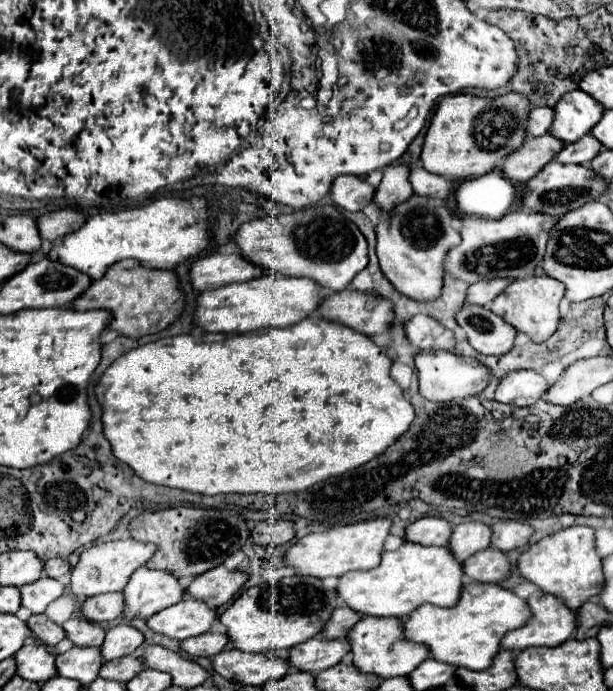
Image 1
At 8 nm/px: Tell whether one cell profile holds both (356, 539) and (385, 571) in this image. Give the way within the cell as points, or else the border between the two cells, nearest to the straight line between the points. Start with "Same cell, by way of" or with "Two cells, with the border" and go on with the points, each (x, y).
Two cells, with the border (339, 578), (341, 578), (345, 573), (351, 571), (369, 570), (375, 568), (381, 562), (381, 557), (383, 553)

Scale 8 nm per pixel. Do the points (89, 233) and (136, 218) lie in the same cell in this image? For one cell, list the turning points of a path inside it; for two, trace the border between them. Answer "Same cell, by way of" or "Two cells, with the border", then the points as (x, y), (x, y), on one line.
Same cell, by way of (113, 224), (136, 223)

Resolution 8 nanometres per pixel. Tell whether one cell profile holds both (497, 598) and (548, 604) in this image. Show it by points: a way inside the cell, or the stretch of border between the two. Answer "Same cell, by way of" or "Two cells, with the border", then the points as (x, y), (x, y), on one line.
Two cells, with the border (502, 649), (501, 641), (503, 637), (506, 637), (507, 633), (527, 625), (531, 620), (531, 608), (527, 605), (527, 601)

